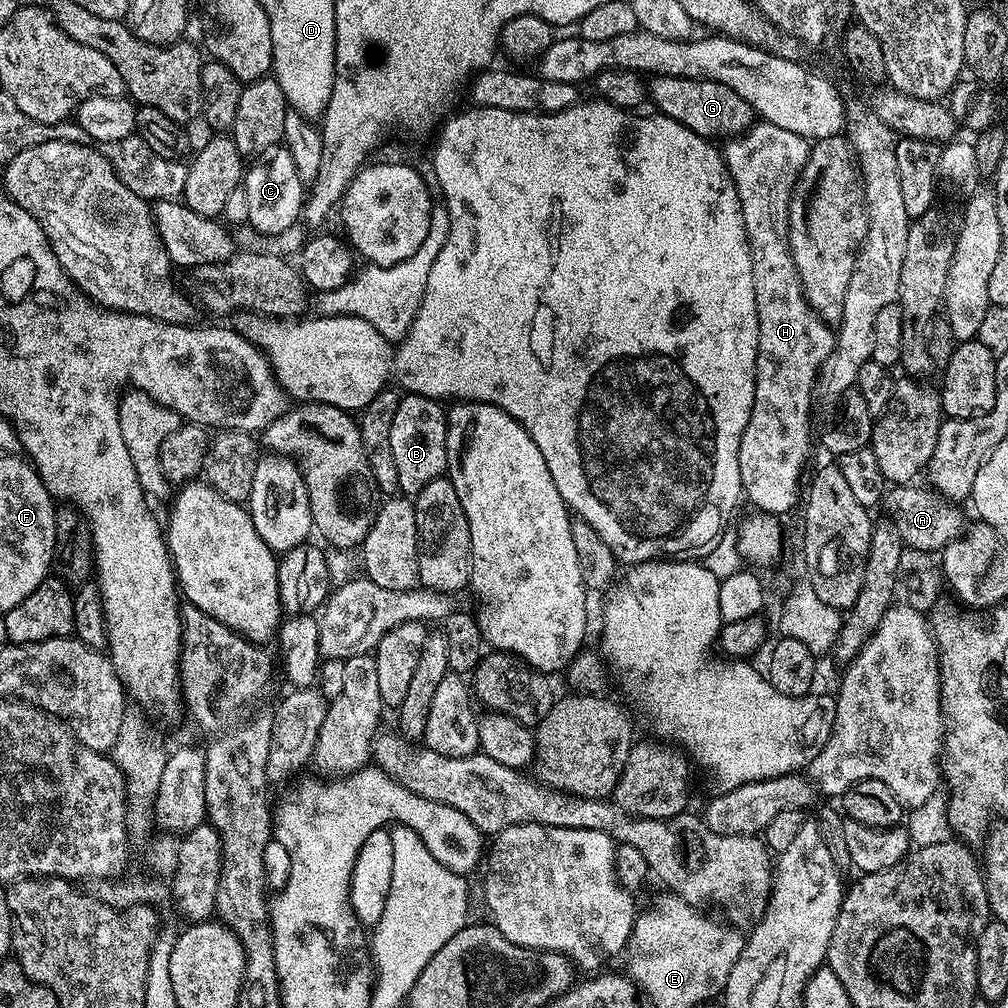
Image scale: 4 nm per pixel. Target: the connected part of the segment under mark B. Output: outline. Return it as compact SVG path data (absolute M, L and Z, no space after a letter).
M411 394L400 396L394 423L390 425L390 454L394 454L394 463L398 469L398 486L403 495L414 498L422 489L430 486L430 482L447 473L447 429L446 408L441 401Z

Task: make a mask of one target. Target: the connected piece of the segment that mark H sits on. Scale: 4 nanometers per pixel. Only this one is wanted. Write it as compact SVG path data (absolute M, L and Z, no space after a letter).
M767 122L753 123L747 132L725 144L724 165L738 190L750 246L758 318L754 406L738 450L740 486L755 511L783 517L802 500L800 475L812 444L814 448L812 392L814 396L820 368L836 346L835 331L806 302L785 236L792 191L806 164L810 144L803 136Z

